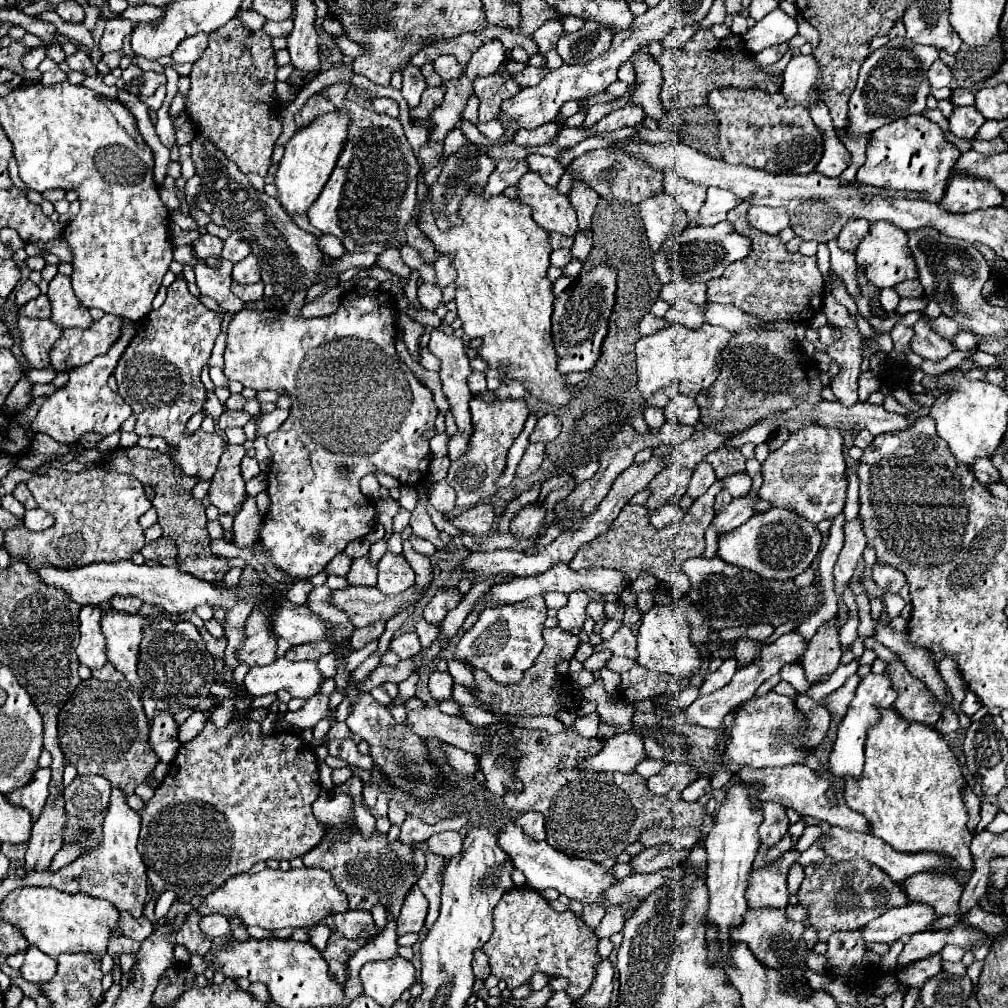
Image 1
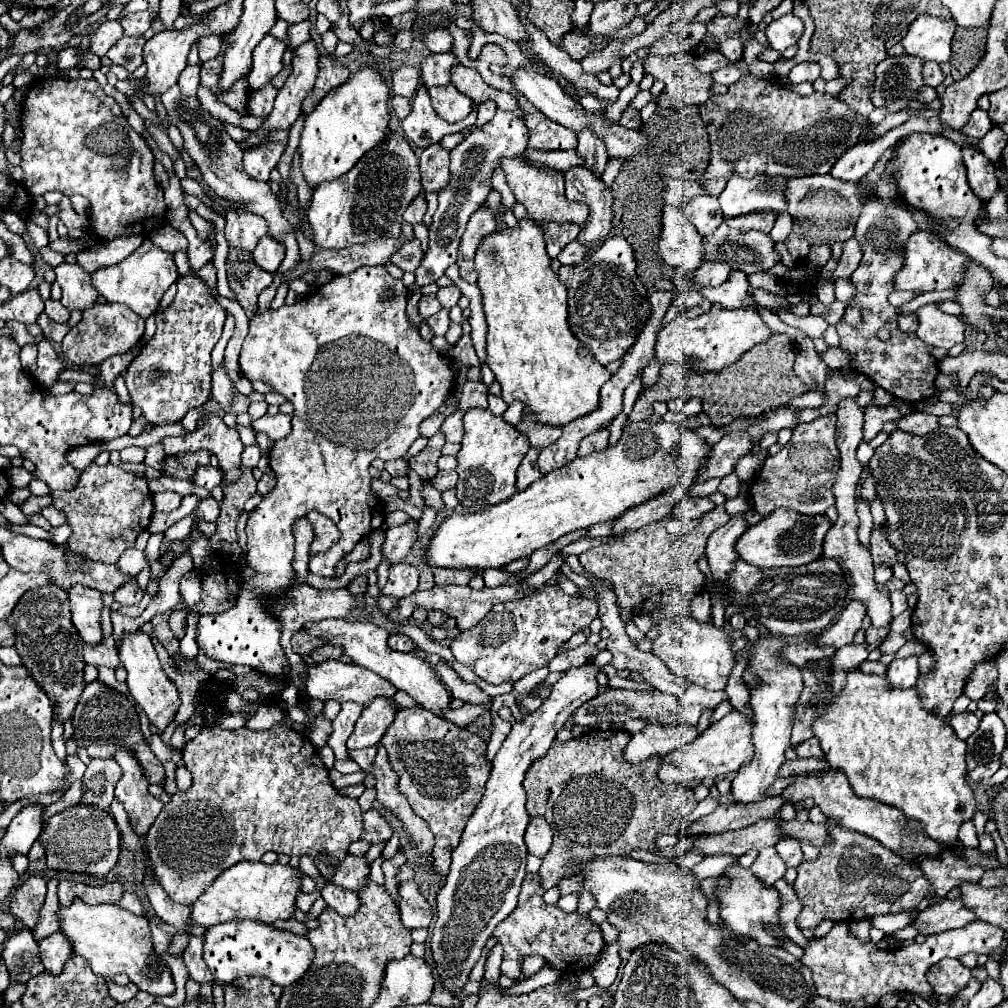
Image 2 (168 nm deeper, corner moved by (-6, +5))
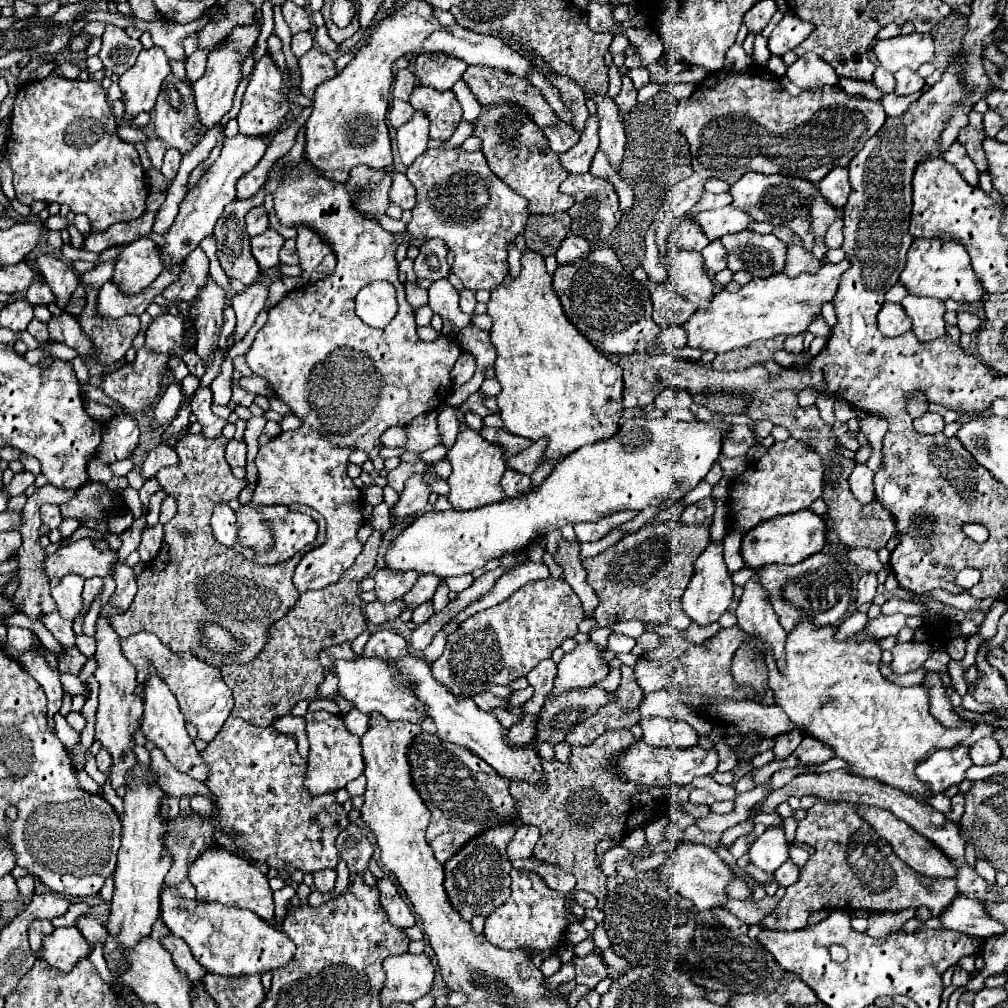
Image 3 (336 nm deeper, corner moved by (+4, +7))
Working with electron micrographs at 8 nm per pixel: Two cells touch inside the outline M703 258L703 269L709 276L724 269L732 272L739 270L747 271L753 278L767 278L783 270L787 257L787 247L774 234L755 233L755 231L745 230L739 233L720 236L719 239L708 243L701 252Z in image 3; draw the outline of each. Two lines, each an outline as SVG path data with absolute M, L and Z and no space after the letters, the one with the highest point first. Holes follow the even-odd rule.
M745 230L739 233L720 236L720 241L727 252L727 269L732 272L747 271L753 278L767 278L783 270L787 257L787 247L774 234L755 233Z
M720 239L708 243L701 252L703 258L703 269L709 276L727 269L727 252L722 246Z

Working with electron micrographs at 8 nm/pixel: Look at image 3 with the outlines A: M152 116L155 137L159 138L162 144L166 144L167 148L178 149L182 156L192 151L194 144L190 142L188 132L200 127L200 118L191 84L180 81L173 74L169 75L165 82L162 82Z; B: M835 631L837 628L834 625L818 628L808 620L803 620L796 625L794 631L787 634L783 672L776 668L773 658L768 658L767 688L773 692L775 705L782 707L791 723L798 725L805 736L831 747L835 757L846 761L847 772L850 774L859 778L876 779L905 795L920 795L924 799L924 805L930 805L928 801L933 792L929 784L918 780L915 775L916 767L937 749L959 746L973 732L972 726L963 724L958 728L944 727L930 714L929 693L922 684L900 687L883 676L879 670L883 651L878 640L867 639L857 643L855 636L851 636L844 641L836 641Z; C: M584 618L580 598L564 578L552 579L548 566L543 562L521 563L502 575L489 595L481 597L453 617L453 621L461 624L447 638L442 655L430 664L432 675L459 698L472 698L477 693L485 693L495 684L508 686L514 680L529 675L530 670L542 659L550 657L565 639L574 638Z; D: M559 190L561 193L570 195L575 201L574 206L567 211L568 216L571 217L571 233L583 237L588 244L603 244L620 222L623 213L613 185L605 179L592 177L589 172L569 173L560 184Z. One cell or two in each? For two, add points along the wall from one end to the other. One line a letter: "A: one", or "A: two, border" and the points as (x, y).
A: one
B: one
C: two, border (550, 578), (531, 580), (520, 586), (503, 600), (475, 612), (460, 622)
D: one

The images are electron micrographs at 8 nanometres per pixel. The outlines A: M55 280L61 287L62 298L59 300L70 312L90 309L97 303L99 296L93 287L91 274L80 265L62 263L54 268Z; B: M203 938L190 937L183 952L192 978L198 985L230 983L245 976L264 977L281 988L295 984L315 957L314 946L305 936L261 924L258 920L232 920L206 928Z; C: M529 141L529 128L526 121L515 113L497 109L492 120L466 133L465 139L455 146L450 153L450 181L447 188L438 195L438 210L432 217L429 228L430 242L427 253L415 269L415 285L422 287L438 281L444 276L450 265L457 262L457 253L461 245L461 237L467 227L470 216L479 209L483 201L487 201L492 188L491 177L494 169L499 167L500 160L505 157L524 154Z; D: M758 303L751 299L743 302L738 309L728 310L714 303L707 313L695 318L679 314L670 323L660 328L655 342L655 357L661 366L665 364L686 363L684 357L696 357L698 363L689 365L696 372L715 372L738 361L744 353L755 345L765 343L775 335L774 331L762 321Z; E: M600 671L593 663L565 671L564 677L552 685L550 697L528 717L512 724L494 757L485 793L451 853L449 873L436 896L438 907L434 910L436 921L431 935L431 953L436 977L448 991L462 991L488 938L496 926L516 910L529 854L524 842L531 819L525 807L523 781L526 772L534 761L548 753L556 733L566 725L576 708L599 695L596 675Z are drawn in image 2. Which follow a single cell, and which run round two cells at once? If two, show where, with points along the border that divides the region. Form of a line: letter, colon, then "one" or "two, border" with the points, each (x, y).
A: one
B: two, border (203, 938), (201, 956), (215, 982)
C: one
D: one
E: one

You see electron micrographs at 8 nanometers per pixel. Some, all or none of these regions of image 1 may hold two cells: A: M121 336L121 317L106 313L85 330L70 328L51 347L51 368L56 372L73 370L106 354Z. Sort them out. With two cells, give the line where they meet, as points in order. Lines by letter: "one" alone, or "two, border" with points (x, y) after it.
A: one

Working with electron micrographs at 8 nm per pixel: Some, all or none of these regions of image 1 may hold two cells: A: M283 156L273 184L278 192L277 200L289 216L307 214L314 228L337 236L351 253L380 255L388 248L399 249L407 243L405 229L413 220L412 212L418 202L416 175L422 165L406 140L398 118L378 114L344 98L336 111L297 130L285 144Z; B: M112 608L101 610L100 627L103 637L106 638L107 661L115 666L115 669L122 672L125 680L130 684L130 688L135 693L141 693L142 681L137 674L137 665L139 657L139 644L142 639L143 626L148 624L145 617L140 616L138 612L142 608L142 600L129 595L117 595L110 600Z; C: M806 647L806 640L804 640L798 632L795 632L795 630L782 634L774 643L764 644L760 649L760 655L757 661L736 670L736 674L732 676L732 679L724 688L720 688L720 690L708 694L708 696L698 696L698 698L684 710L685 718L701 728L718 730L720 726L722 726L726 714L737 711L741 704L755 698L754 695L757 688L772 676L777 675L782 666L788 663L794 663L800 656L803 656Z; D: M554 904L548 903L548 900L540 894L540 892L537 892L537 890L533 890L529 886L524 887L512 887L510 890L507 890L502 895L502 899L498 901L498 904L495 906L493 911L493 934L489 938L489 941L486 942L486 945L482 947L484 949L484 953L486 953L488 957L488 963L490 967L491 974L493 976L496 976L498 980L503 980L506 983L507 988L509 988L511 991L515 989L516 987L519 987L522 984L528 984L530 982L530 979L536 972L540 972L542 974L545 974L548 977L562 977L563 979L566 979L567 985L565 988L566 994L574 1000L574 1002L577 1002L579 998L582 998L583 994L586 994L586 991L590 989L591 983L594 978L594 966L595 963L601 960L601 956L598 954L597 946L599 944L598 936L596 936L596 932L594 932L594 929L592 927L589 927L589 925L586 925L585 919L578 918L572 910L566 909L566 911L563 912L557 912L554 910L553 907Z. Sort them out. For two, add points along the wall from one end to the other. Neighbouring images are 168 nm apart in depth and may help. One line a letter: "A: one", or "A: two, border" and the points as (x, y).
A: two, border (336, 111), (346, 114), (350, 119), (345, 140), (322, 189), (306, 209), (307, 213)
B: two, border (112, 608), (125, 612), (137, 614)
C: one
D: one

